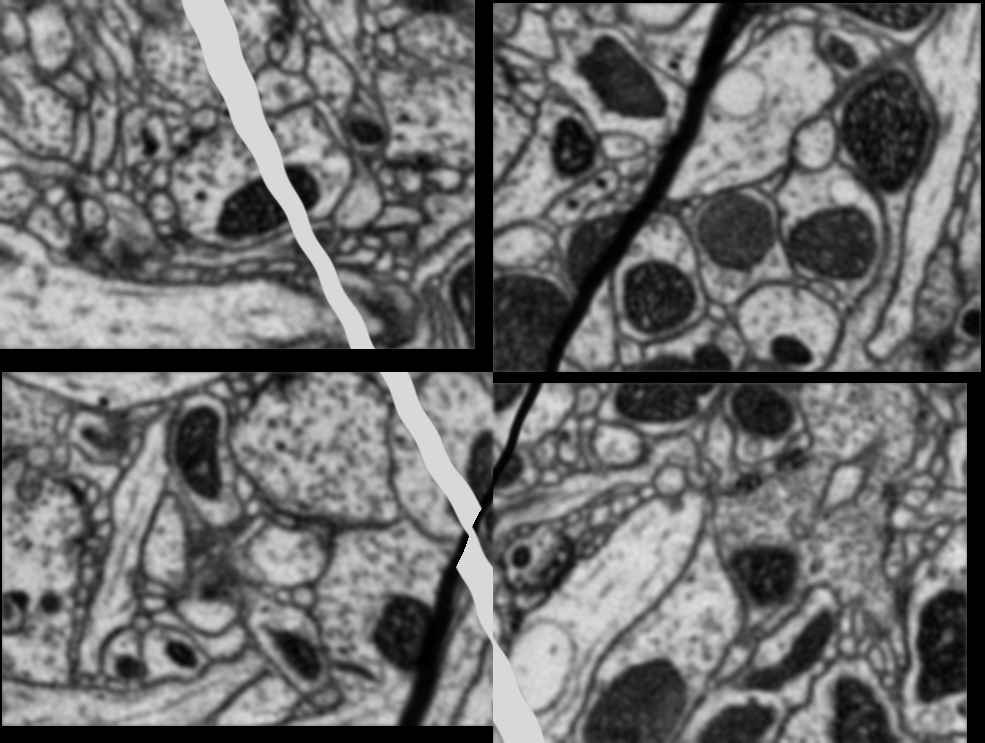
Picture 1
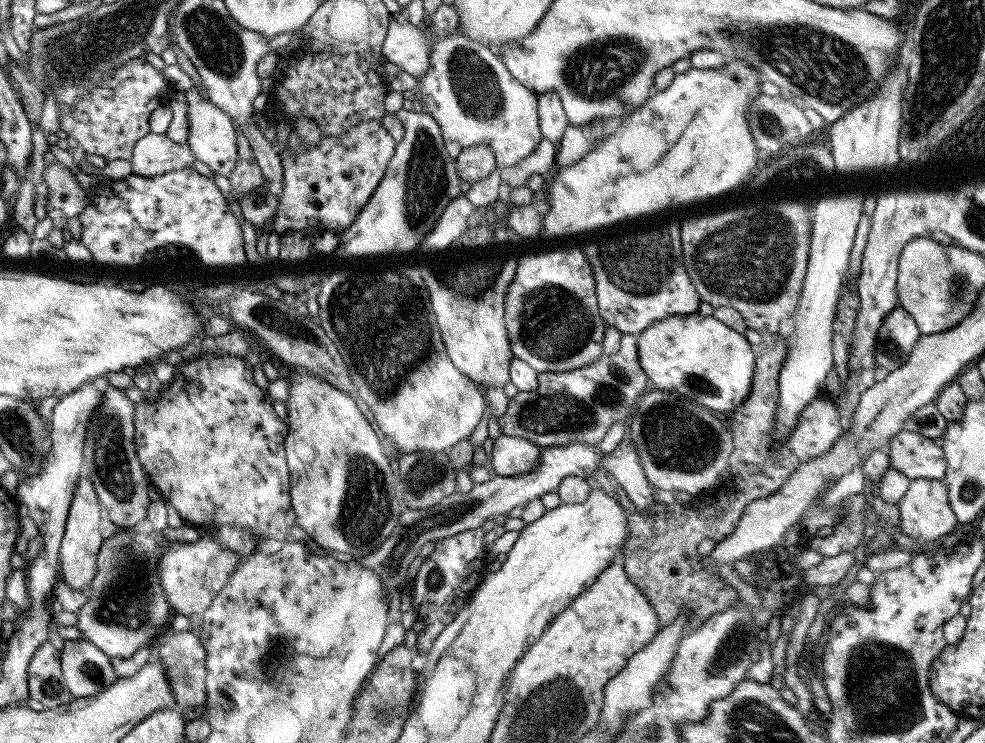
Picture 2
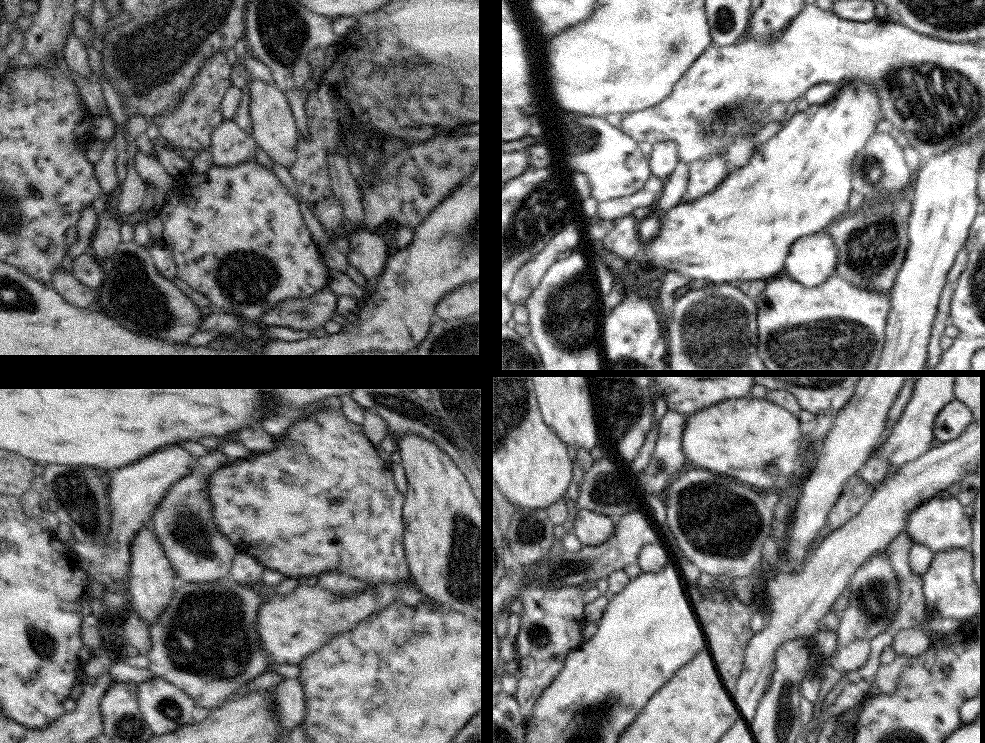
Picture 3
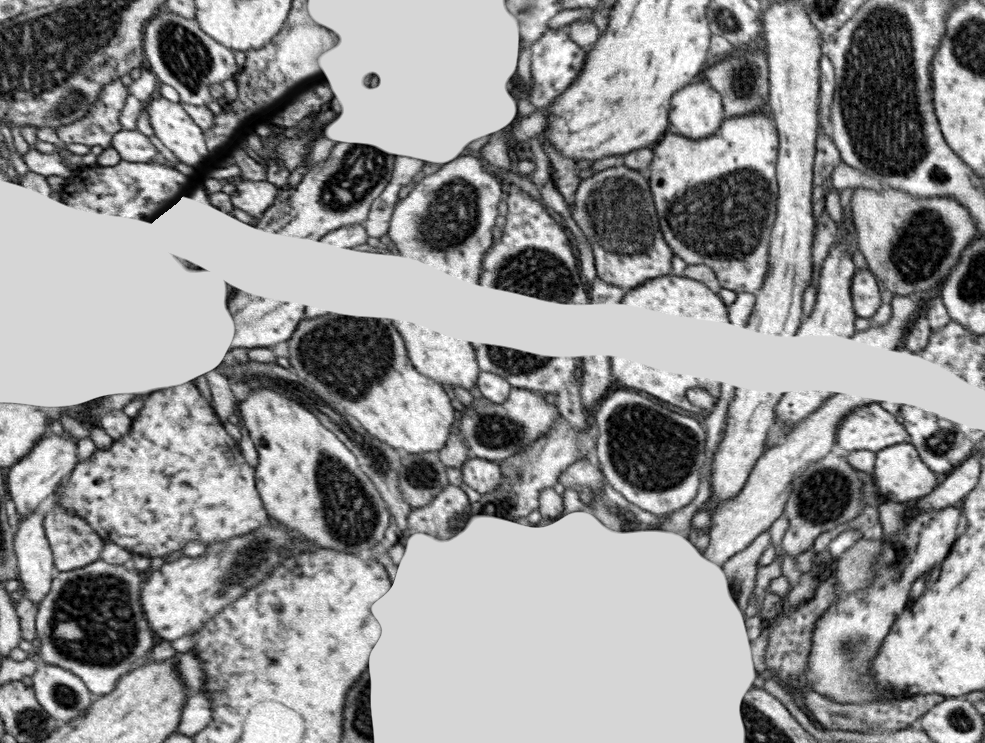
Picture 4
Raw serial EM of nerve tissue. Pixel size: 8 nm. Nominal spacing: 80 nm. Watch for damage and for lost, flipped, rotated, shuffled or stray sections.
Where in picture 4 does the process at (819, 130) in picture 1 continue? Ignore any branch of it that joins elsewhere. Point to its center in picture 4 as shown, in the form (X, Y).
(697, 109)

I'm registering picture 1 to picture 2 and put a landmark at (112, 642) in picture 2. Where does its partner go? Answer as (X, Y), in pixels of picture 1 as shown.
(206, 621)

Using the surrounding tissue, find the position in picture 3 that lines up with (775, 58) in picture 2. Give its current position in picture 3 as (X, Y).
(885, 90)

